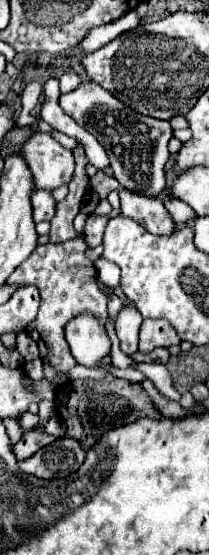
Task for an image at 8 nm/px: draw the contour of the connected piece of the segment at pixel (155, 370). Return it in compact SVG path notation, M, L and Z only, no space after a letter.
M138 363L134 365L133 368L142 372L147 379L152 381L157 390L165 396L165 398L175 400L175 402L181 400L181 394L173 387L171 374L166 365L157 363Z

